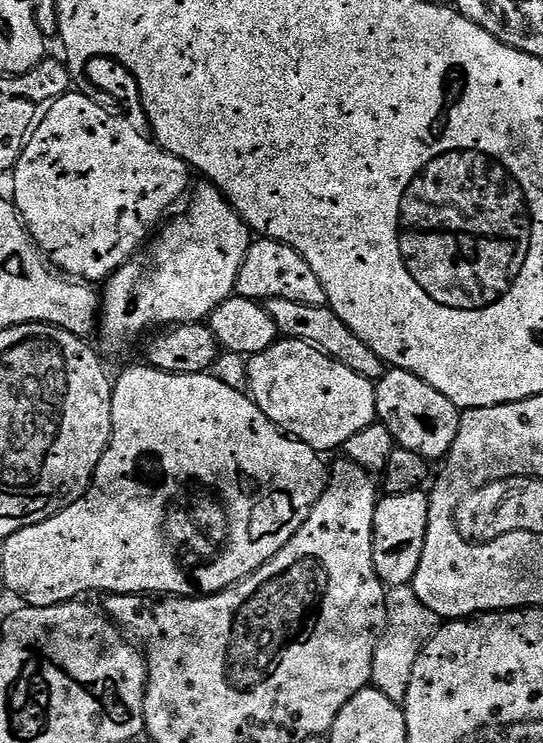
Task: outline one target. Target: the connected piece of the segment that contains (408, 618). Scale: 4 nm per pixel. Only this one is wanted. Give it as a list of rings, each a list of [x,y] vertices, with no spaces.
[[[407,584],[388,588],[384,605],[388,618],[384,621],[384,630],[379,644],[376,645],[371,687],[386,694],[386,698],[403,702],[410,690],[410,674],[414,674],[414,662],[418,662],[422,650],[435,634],[438,617],[426,606],[422,606],[418,594],[414,594],[414,590]]]

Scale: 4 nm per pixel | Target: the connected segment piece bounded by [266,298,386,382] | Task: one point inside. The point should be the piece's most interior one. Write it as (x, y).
(318, 326)

